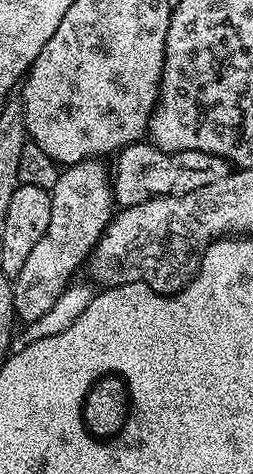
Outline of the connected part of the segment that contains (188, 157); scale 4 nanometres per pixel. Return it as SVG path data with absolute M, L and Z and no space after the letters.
M149 141L129 143L117 152L118 164L112 167L114 201L119 208L140 205L156 197L192 193L192 189L204 189L215 181L224 181L232 170L231 164L212 153L199 151L161 151Z

